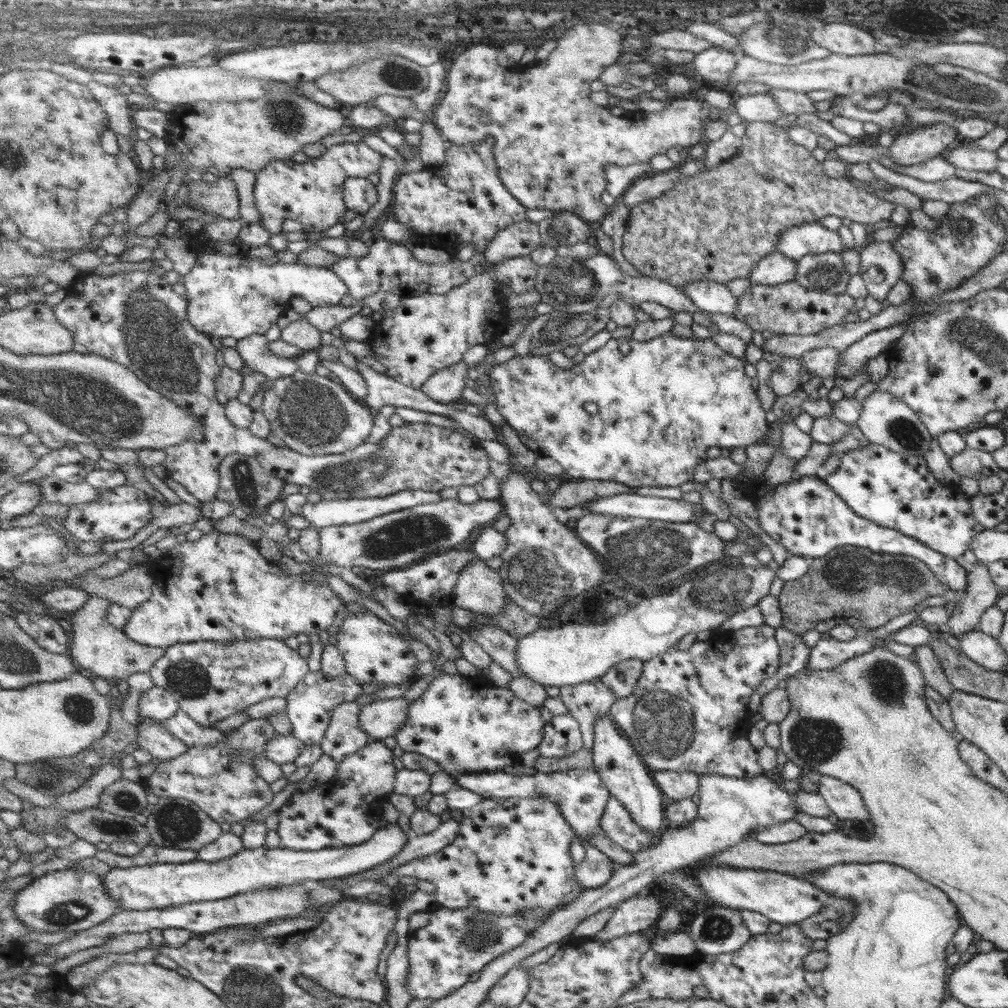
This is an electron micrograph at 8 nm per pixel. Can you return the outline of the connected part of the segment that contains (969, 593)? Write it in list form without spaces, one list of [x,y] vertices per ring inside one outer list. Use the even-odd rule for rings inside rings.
[[[977,560],[976,564],[963,564],[967,574],[967,586],[959,594],[947,622],[954,638],[977,630],[982,614],[987,608],[995,606],[1001,596],[994,582],[990,580],[986,565],[980,560]]]

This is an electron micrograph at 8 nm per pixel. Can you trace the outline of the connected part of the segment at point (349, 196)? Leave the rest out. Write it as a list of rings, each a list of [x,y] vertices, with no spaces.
[[[352,177],[347,180],[345,200],[349,209],[365,215],[380,202],[380,192],[372,180]]]

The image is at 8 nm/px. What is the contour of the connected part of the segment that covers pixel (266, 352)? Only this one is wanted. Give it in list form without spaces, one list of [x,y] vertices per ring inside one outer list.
[[[252,335],[251,337],[239,341],[237,347],[248,366],[263,373],[270,381],[274,382],[286,376],[296,375],[301,370],[300,366],[298,366],[298,362],[296,362],[297,360],[276,356],[274,352],[270,350],[270,341],[266,335]]]

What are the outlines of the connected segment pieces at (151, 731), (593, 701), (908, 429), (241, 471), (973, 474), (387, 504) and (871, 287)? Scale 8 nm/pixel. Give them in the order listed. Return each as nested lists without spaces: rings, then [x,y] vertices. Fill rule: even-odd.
[[[141,716],[139,726],[139,748],[148,751],[163,762],[184,757],[191,748],[180,738],[165,730],[163,723]]]
[[[601,678],[576,686],[562,686],[560,690],[570,715],[578,719],[583,728],[585,748],[595,751],[597,721],[610,715],[619,702],[616,691]]]
[[[873,391],[862,401],[862,411],[856,422],[869,442],[888,447],[901,455],[924,457],[930,450],[932,436],[923,422],[904,401],[886,391]]]
[[[240,453],[228,456],[220,465],[220,474],[221,488],[218,494],[220,500],[230,502],[234,508],[243,509],[249,517],[268,515],[270,504],[285,496],[283,488],[286,481],[268,474],[264,465],[254,456]]]
[[[966,447],[960,454],[949,458],[950,467],[960,476],[976,480],[982,477],[1002,474],[990,452]]]
[[[408,489],[402,492],[387,496],[374,498],[351,498],[351,499],[322,499],[319,503],[309,503],[302,508],[301,516],[310,520],[310,524],[314,529],[328,528],[328,526],[342,526],[351,524],[360,524],[361,522],[368,522],[374,518],[391,514],[392,512],[399,512],[400,510],[408,510],[416,506],[421,506],[424,503],[442,502],[444,498],[440,492],[430,490],[414,490]]]
[[[872,240],[864,248],[859,250],[861,266],[868,271],[870,266],[877,266],[884,273],[884,280],[874,284],[863,273],[868,295],[882,303],[887,299],[890,290],[903,278],[904,264],[891,242],[877,242]]]

